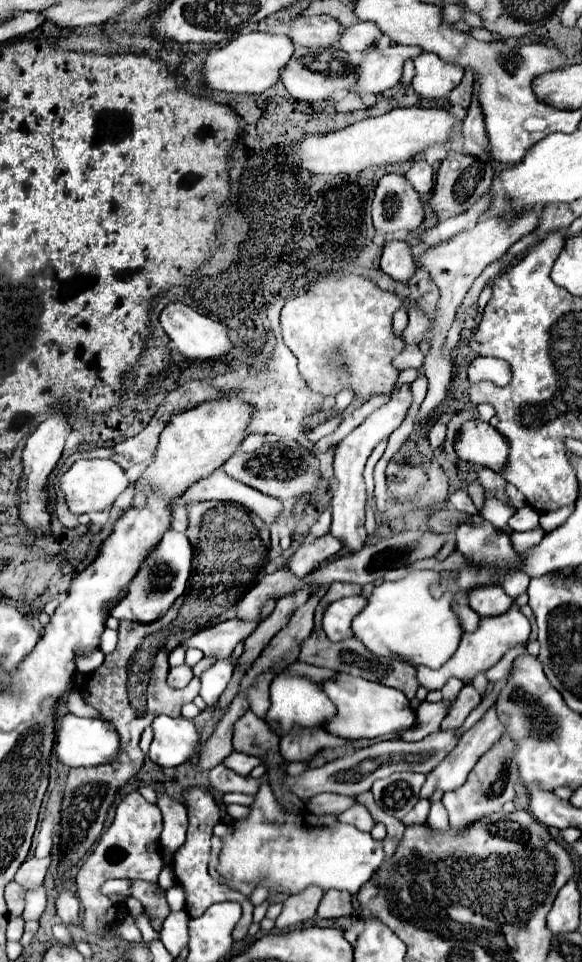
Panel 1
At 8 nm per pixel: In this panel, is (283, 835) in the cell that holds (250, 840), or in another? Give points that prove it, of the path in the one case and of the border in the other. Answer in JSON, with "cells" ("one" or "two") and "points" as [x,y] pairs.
{"cells":"one","points":[[266,830]]}

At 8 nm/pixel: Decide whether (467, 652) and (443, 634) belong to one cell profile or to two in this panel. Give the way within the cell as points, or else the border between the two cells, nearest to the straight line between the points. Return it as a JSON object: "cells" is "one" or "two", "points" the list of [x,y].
{"cells":"two","points":[[416,667],[440,668],[457,650],[462,631]]}

